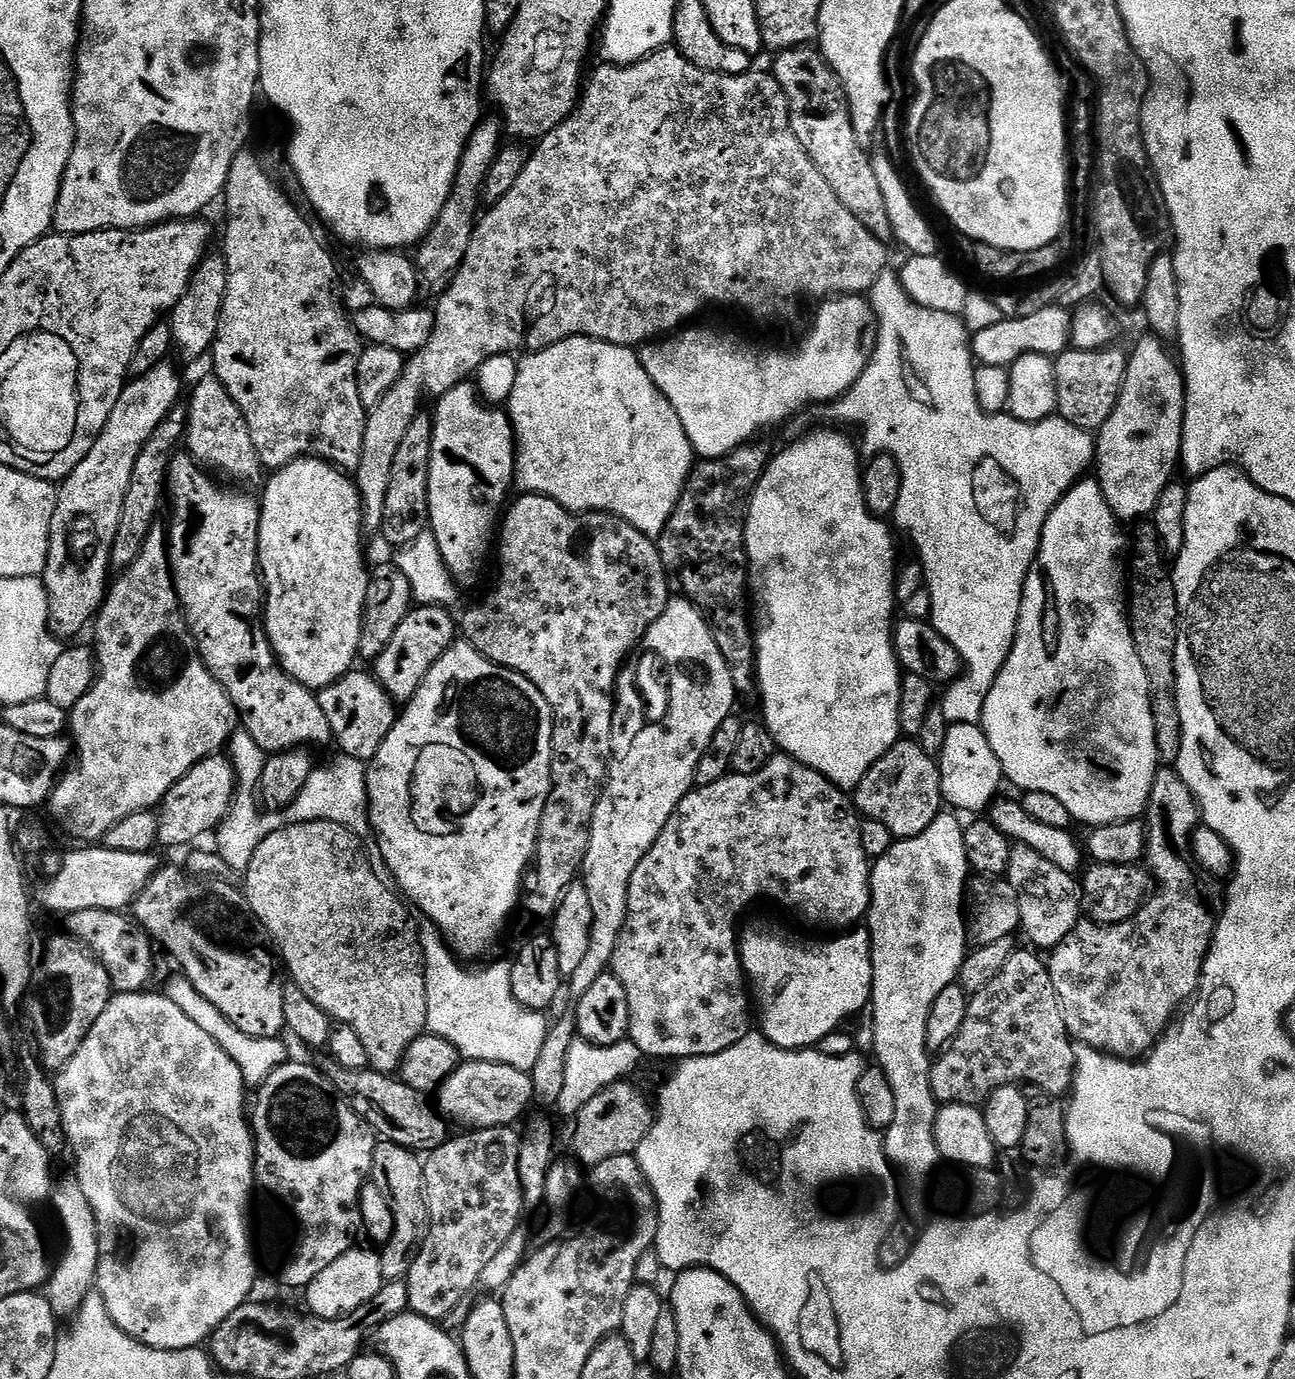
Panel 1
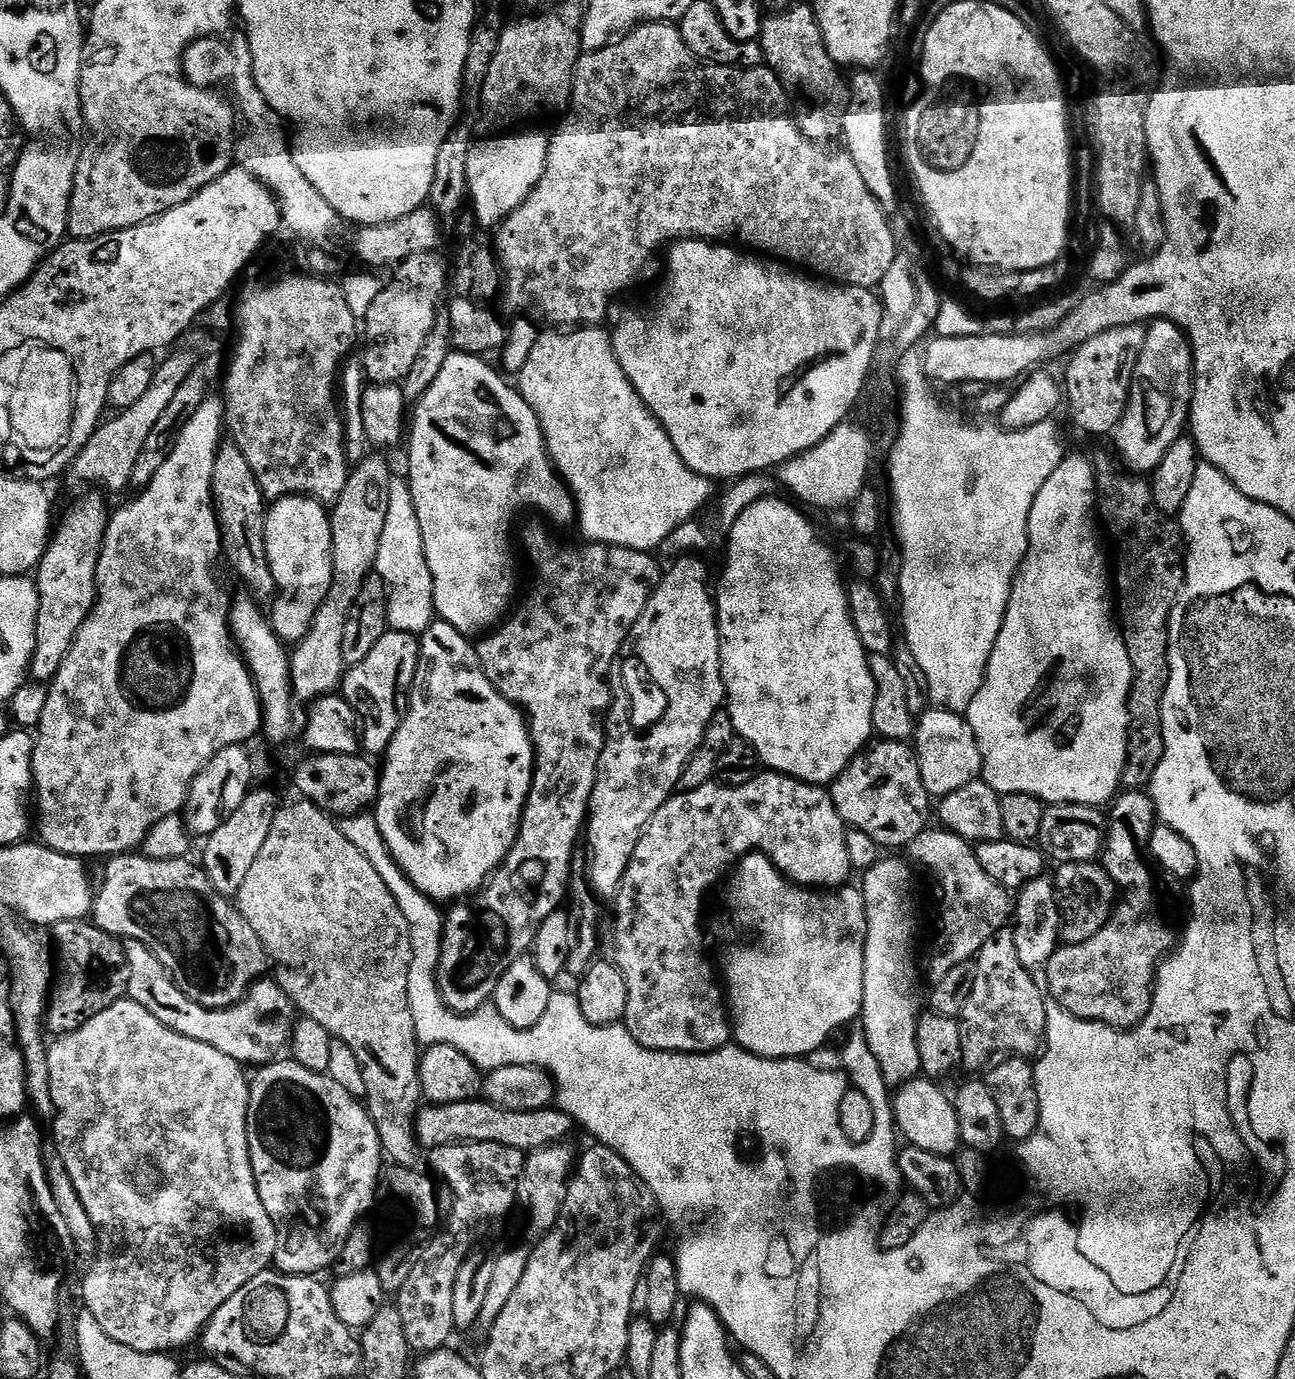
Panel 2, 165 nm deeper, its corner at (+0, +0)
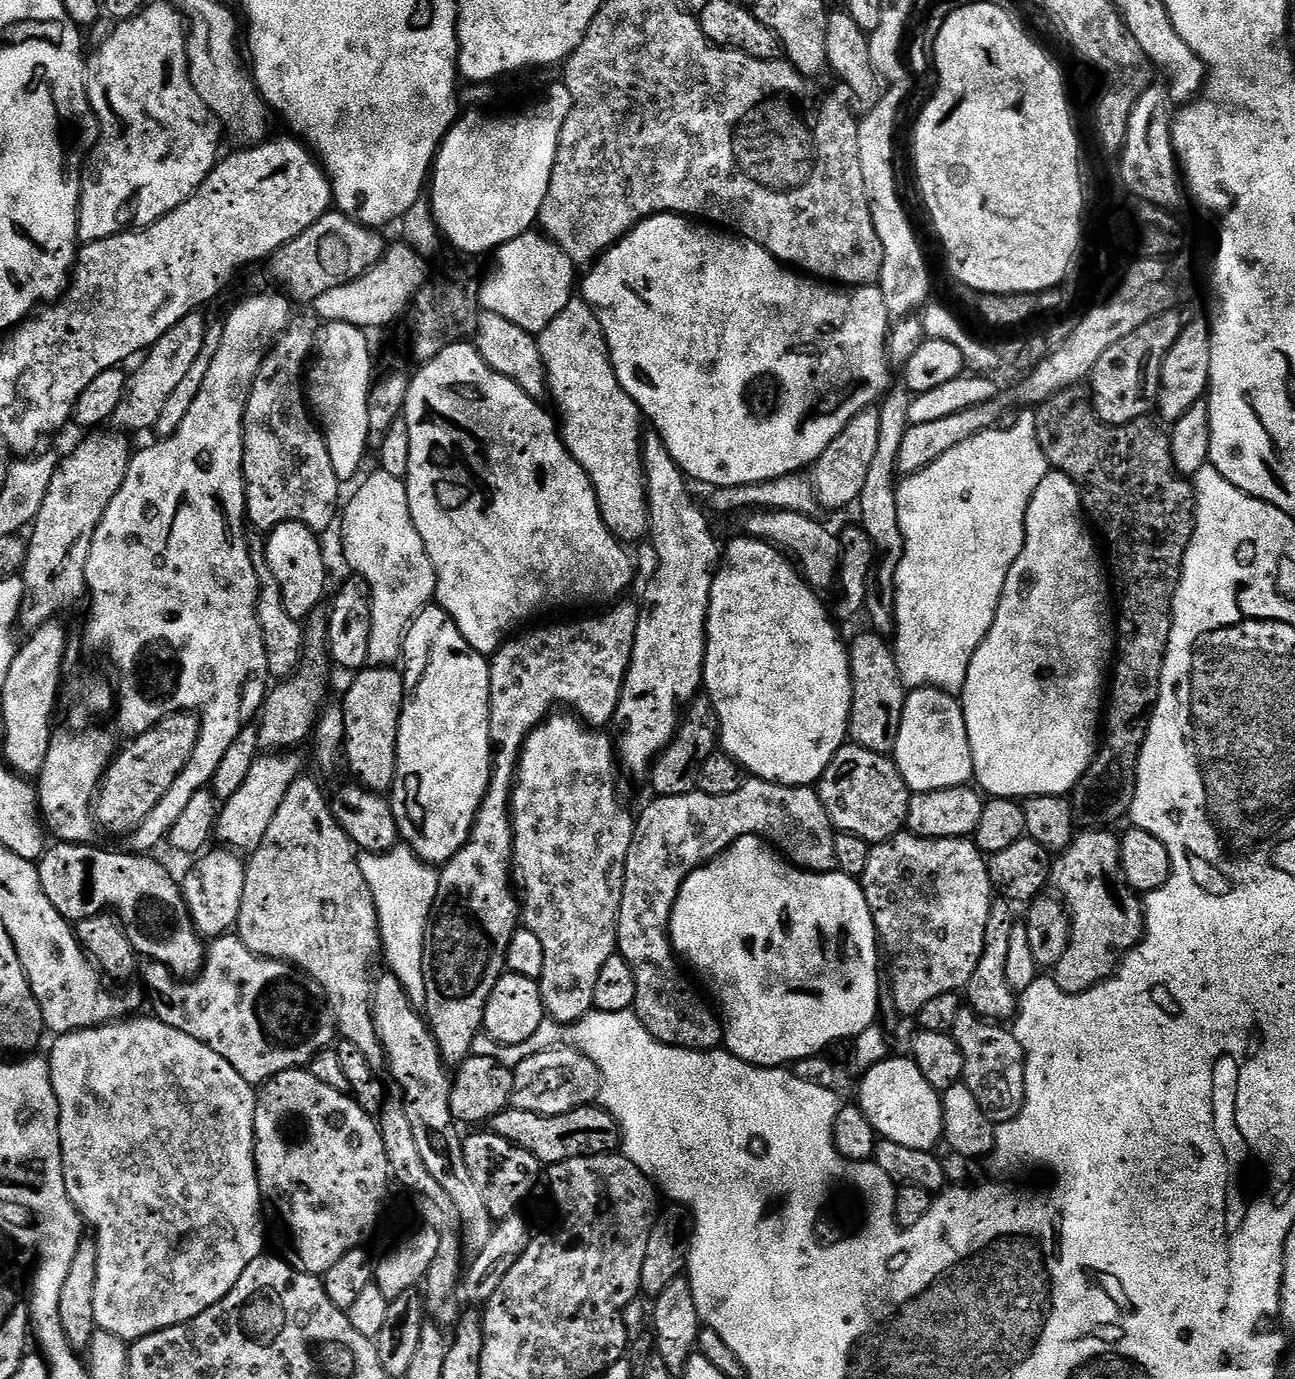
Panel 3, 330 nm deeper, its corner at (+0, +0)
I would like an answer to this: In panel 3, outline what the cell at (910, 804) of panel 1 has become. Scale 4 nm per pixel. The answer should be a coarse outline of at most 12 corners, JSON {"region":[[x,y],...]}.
{"region":[[845,742],[820,775],[837,833],[880,844],[913,797],[895,759]]}

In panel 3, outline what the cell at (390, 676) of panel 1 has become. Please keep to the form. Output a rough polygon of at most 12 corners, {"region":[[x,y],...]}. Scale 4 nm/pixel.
{"region":[[351,677],[343,759],[371,792],[391,793],[404,677]]}

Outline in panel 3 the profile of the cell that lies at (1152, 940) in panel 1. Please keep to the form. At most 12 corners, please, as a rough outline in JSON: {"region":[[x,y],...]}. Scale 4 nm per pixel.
{"region":[[1115,831],[1053,859],[1072,941],[1054,969],[1078,996],[1144,936]]}

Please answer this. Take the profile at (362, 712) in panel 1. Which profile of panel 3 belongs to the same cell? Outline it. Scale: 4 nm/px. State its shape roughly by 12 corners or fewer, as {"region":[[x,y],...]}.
{"region":[[292,750],[257,755],[223,801],[214,836],[256,851],[286,790],[301,779]]}

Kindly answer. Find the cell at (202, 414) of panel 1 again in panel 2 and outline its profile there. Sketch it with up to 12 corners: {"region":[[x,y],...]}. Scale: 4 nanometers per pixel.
{"region":[[221,443],[212,498],[222,550],[257,601],[276,599],[266,501],[242,450]]}

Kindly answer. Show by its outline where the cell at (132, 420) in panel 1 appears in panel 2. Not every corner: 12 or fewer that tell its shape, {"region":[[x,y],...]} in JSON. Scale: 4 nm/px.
{"region":[[99,491],[59,517],[34,572],[30,676],[56,677],[96,605],[110,508]]}

